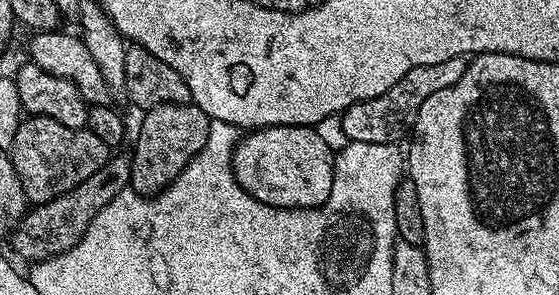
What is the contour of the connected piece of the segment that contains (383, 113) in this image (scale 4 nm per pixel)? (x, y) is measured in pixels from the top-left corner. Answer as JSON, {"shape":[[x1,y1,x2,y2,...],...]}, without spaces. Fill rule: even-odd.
{"shape":[[457,56,448,58,448,62,436,62,432,66,416,66,416,70,408,70,408,74,404,74,404,78,396,82,396,86,384,90,384,94,376,94,376,98,368,98,359,104,348,106,340,116,345,139,398,144,401,136,413,129,420,106,424,106,424,98,428,98,428,94,436,94,436,90,448,90,448,86,456,86,467,63,467,57]]}

